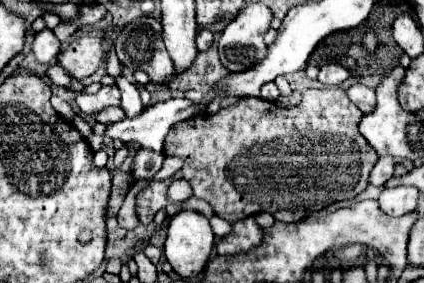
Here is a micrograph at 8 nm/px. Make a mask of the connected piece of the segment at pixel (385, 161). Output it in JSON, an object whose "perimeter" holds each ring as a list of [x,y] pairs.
{"perimeter":[[[391,155],[379,157],[379,161],[375,163],[375,167],[373,167],[373,171],[371,171],[369,183],[383,187],[383,185],[385,185],[385,181],[393,177],[393,169],[395,169],[395,159],[393,159]]]}

